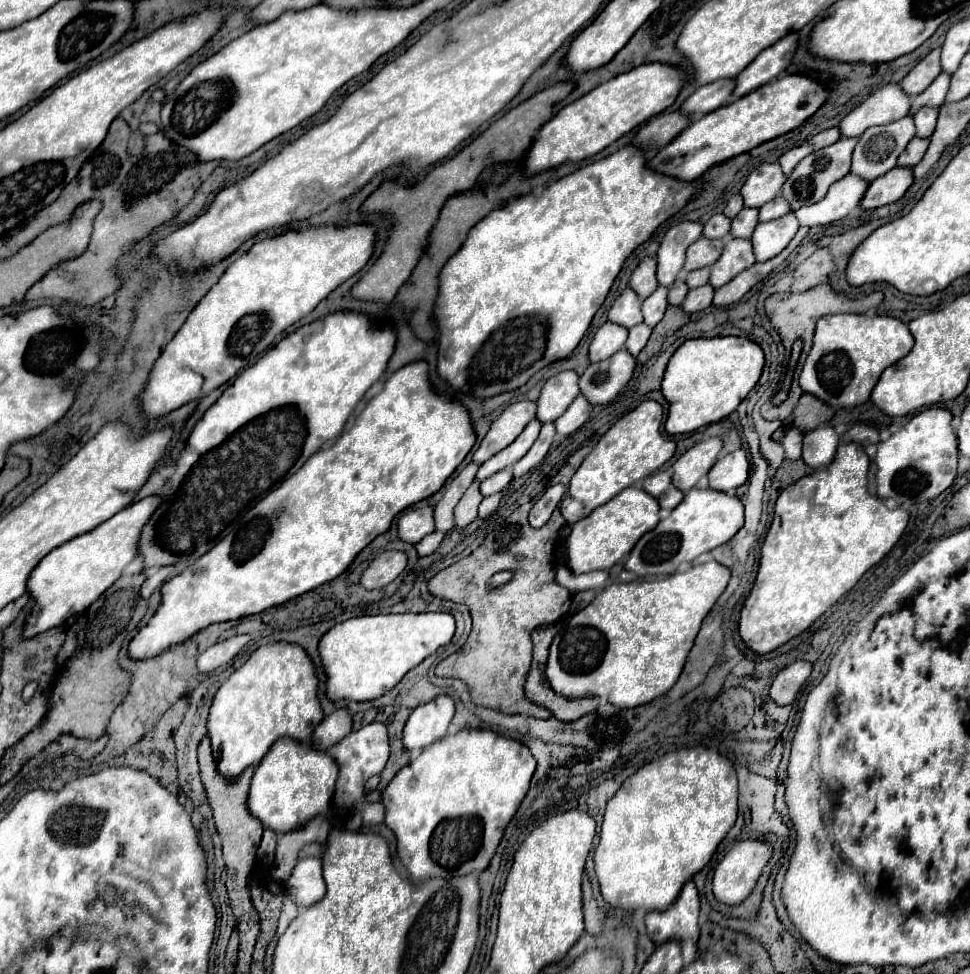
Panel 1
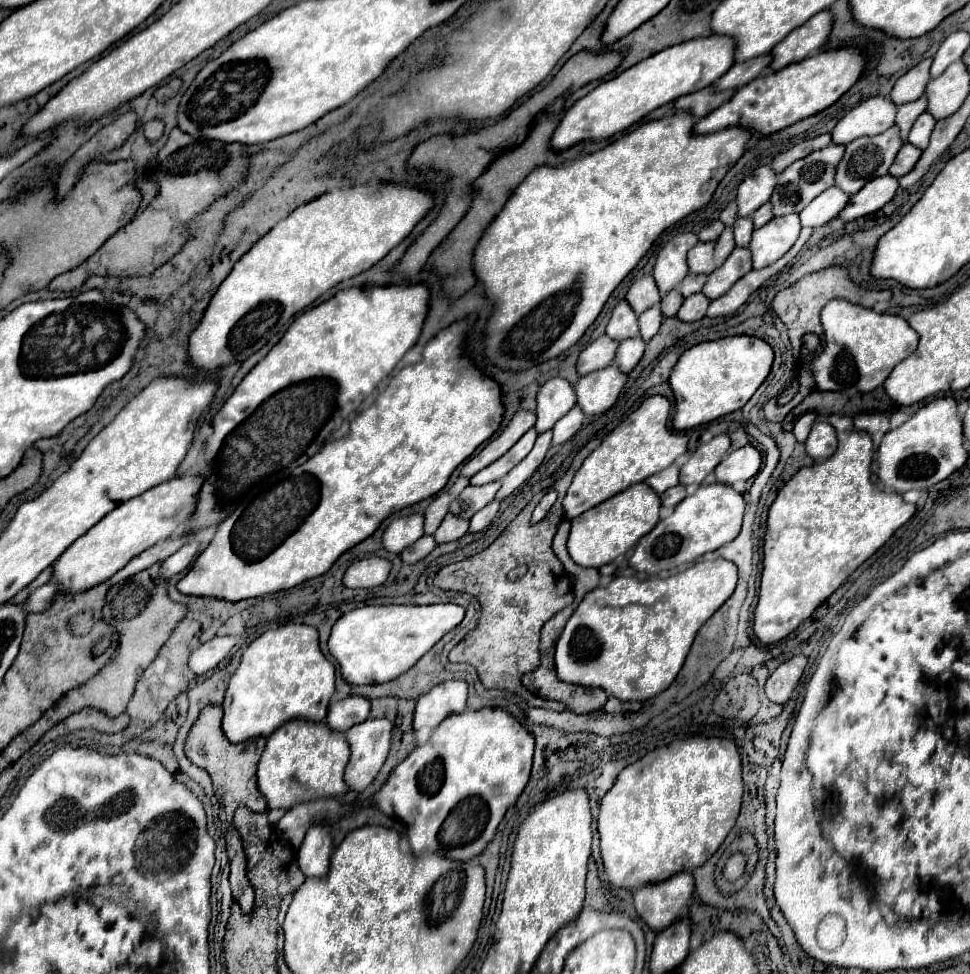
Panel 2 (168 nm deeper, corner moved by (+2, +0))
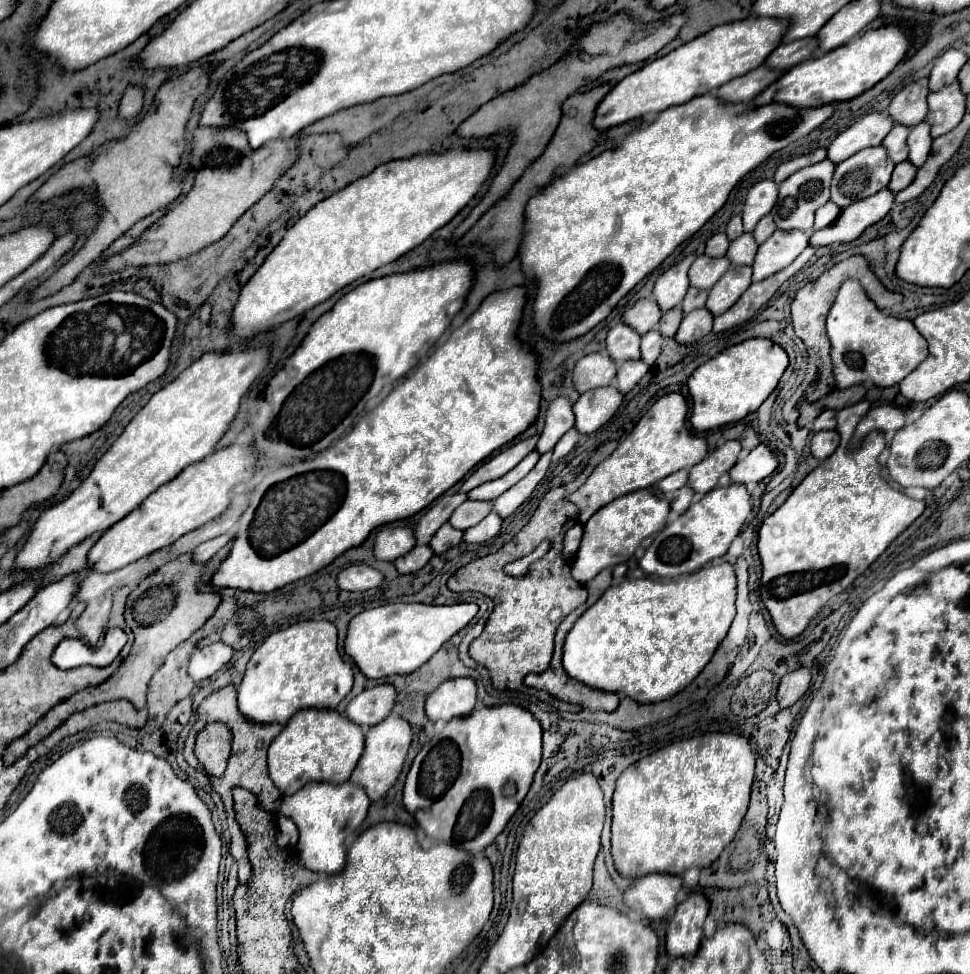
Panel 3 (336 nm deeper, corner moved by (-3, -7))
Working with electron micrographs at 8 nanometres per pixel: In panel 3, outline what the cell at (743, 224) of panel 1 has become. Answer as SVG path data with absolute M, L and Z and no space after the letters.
M744 233L738 239L734 239L728 247L726 257L734 263L734 265L752 265L754 255L756 255L758 243L754 241L752 233Z

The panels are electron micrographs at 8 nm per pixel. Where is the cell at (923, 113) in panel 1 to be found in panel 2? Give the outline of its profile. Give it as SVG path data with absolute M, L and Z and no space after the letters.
M923 112L923 114L917 118L917 122L913 124L911 132L909 132L909 142L911 142L913 146L925 150L927 144L929 144L929 136L931 136L933 126L935 126L935 118L929 116L929 112Z

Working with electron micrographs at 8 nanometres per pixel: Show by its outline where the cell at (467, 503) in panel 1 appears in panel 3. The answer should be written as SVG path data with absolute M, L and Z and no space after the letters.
M444 523L444 525L436 531L436 535L432 537L430 547L434 549L436 555L442 555L442 553L446 553L450 547L458 545L458 543L462 541L462 535L464 535L464 531L454 529L450 523Z

